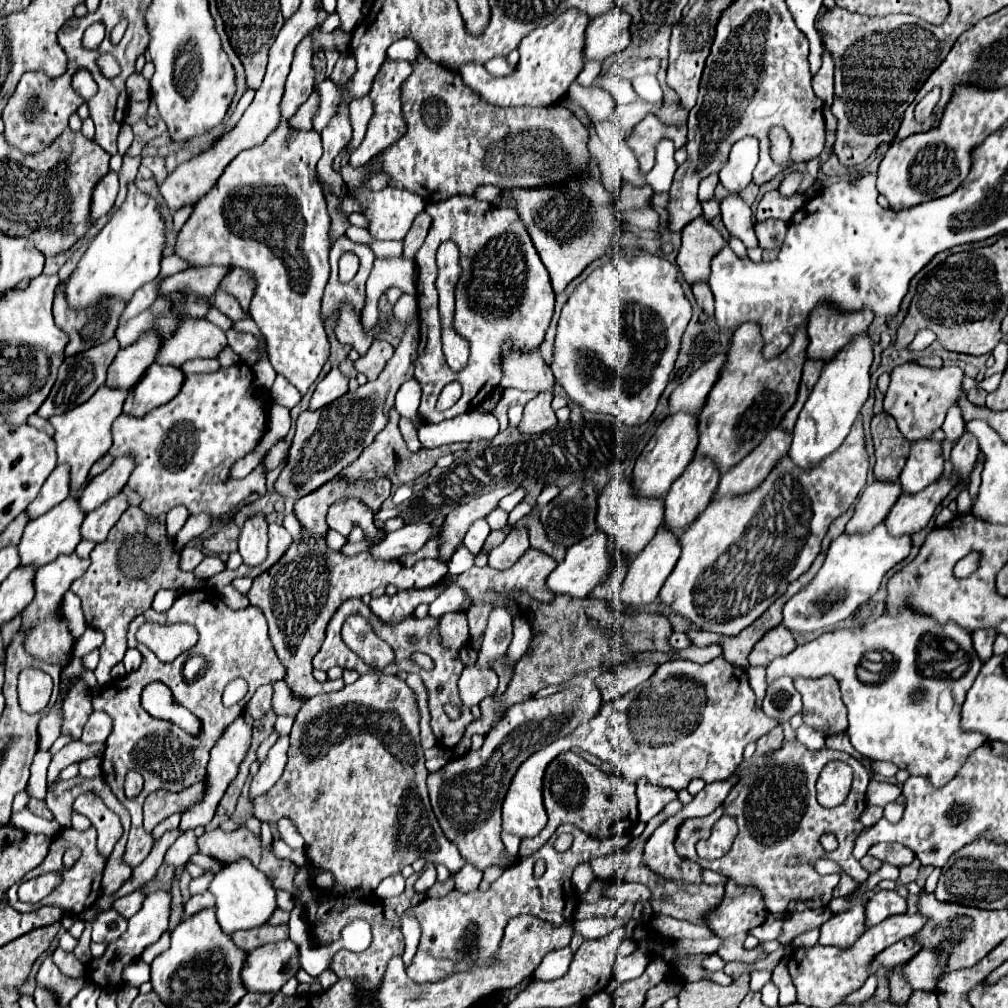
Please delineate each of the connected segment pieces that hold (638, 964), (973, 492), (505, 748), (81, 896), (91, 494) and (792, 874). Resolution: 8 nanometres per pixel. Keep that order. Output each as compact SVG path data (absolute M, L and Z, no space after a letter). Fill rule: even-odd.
M634 951L628 957L618 957L614 965L614 979L619 983L638 977L648 965L648 951Z
M979 457L976 461L975 467L973 469L974 472L970 475L970 484L968 487L969 493L972 498L975 498L978 494L980 483L981 483L981 472L983 469L983 458Z
M568 687L544 699L512 705L500 723L486 735L480 751L452 759L444 769L428 775L428 795L444 835L458 847L460 855L478 869L492 865L510 867L512 859L500 841L500 809L518 767L536 751L564 735L570 735L584 719L580 709L580 687Z
M91 826L90 829L86 829L86 831L82 831L82 833L78 833L76 829L64 829L64 831L60 831L60 833L56 835L56 839L54 839L54 843L52 843L52 847L50 847L50 853L48 853L48 857L44 859L44 863L42 863L40 867L36 867L34 871L28 873L28 879L34 879L34 877L44 875L44 873L60 873L60 875L62 875L62 883L54 889L54 893L50 893L48 897L44 897L40 903L26 903L26 905L18 899L18 895L16 895L18 885L14 885L14 887L8 891L10 905L12 905L16 911L20 911L20 913L34 911L34 909L38 909L38 907L42 907L42 905L60 905L64 911L78 915L78 913L86 911L90 905L94 905L96 899L100 897L100 881L102 881L102 871L104 871L104 867L106 867L106 857L102 857L102 855L98 853L96 829L94 827ZM72 845L76 845L76 847L82 849L82 857L78 859L78 863L76 863L72 869L62 869L62 855L64 855L64 851L66 851L68 847L72 847Z
M132 455L116 457L114 463L104 473L94 477L90 481L90 485L84 489L84 493L80 497L82 509L84 511L94 511L96 507L100 507L104 503L104 499L110 499L110 497L118 495L124 489L124 485L128 483L128 475L132 471L134 471Z
M784 741L778 751L760 755L750 767L744 769L740 783L736 783L726 797L726 801L708 817L688 819L678 829L676 837L676 851L684 859L696 861L704 869L712 869L738 885L752 885L764 895L766 909L770 913L796 913L806 907L822 907L831 900L831 894L840 881L840 874L828 876L818 875L808 861L831 857L840 863L846 875L850 875L856 883L864 883L868 871L852 857L852 847L856 835L864 829L858 821L860 813L866 809L866 787L868 787L868 771L858 763L858 759L850 757L842 751L832 751L822 747L818 751L808 749L798 741ZM842 759L850 767L854 767L854 781L846 801L834 809L826 809L816 801L816 779L822 767L828 761ZM720 813L732 815L738 823L738 837L734 839L732 851L716 861L700 859L694 845L698 835L706 835L712 829L712 821L720 817ZM822 833L834 833L838 837L838 849L829 855L821 846L819 839ZM791 843L798 843L797 847ZM772 846L777 846L778 855L772 857ZM814 852L814 854L810 853ZM788 857L800 857L806 863L798 867L788 867Z

